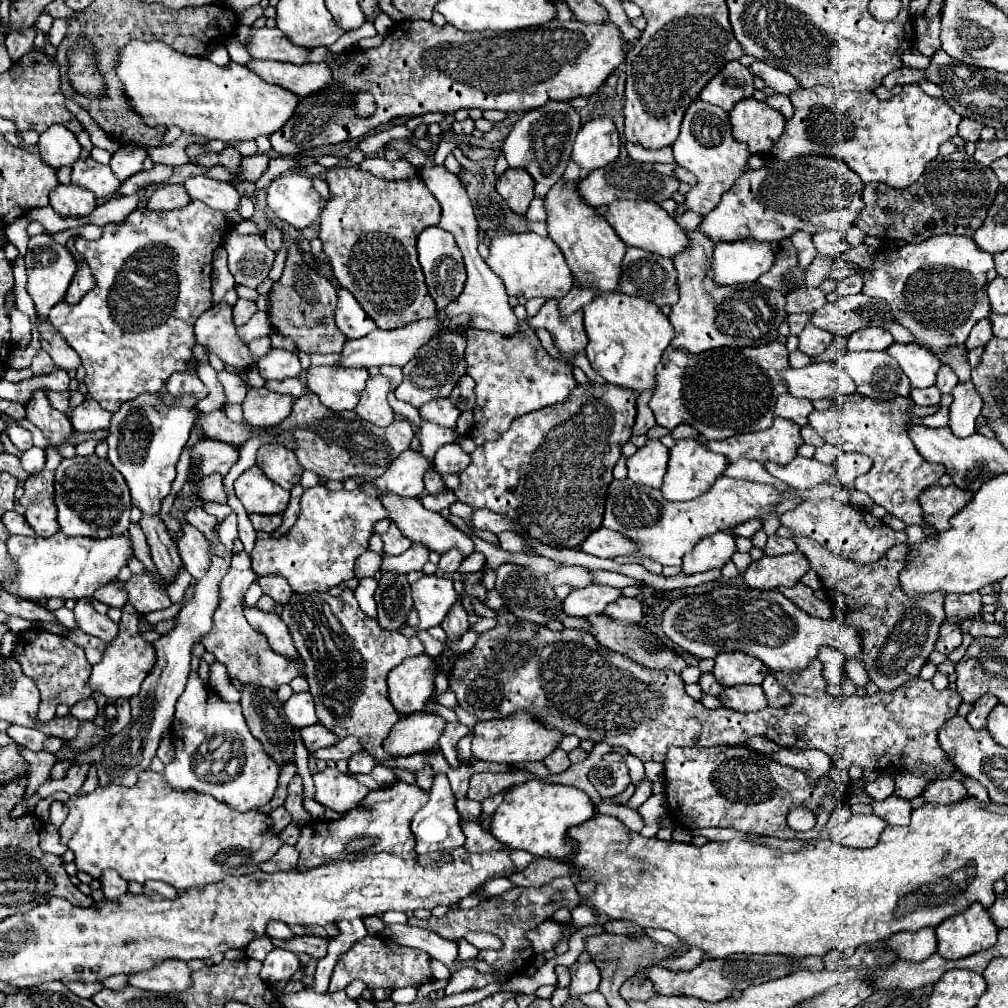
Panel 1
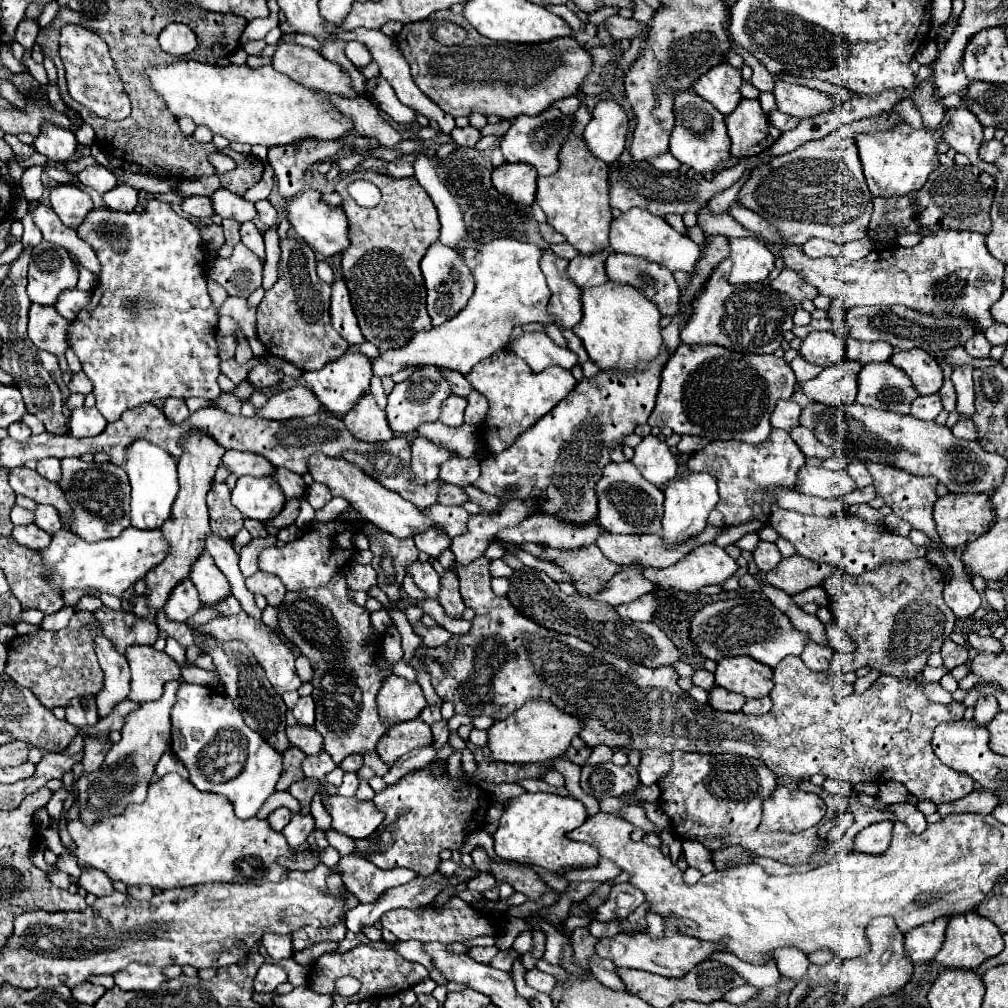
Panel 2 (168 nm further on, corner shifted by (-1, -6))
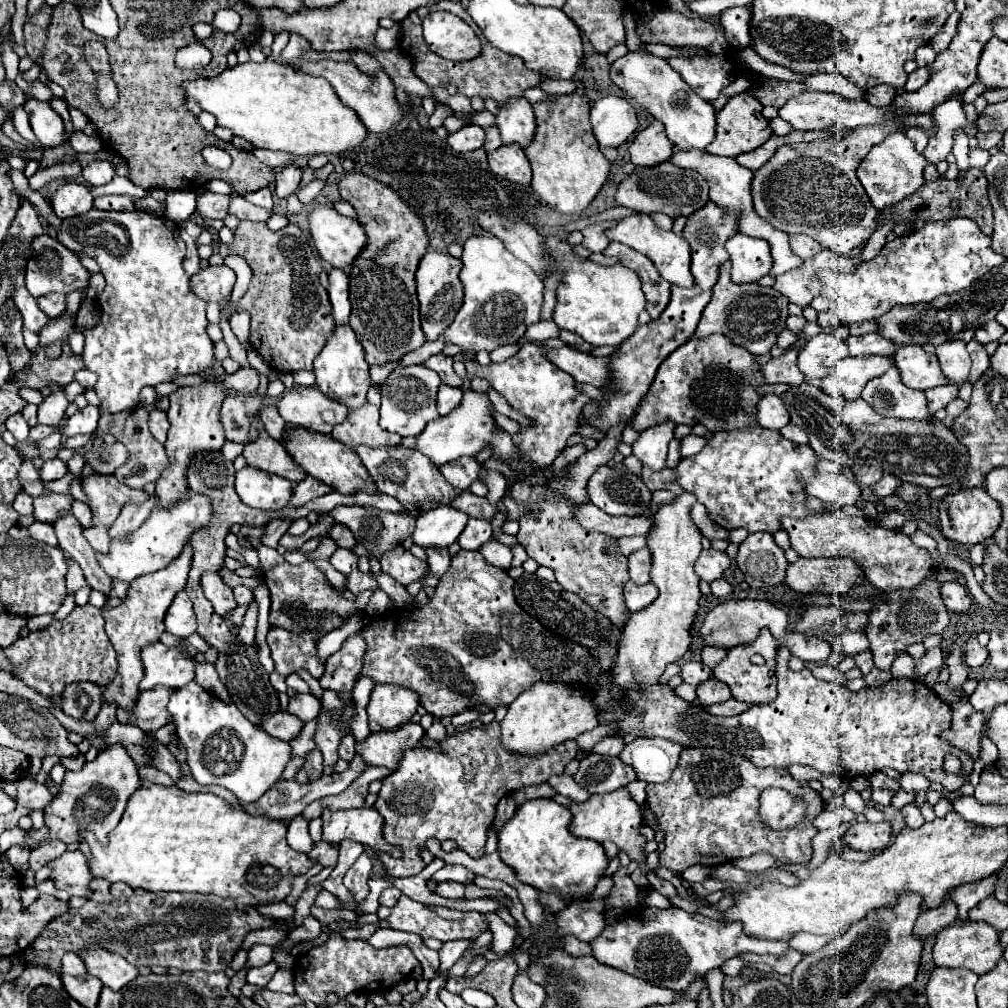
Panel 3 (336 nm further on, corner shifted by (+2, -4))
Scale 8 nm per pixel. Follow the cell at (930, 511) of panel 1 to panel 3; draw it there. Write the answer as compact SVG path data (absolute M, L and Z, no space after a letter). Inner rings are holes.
M978 487L978 489L958 489L956 493L946 495L938 505L938 513L940 513L942 535L948 541L964 543L964 545L976 545L976 543L986 541L988 537L994 535L994 531L998 529L998 525L1002 521L1000 503L994 501L986 493L986 489L982 489L982 487Z

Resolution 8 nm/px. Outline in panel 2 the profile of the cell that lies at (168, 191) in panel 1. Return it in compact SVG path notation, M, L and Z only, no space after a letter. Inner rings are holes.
M191 195L183 201L181 209L197 219L205 219L205 217L211 217L215 211L213 211L213 205L211 205L211 199L209 197L197 197L197 195Z

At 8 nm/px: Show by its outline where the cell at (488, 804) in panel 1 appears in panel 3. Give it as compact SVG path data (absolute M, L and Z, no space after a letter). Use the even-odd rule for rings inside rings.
M446 865L446 867L442 867L440 871L436 871L434 875L432 875L432 883L442 883L442 881L456 881L456 883L470 883L470 879L472 879L472 873L470 873L470 869L466 869L466 867L462 867L462 865Z

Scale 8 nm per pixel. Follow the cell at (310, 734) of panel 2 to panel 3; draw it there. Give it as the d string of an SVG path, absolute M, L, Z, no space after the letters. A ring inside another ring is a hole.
M278 711L274 715L266 715L262 719L262 727L268 735L280 739L280 741L290 741L292 737L298 737L298 733L302 731L304 721L300 721L298 717Z

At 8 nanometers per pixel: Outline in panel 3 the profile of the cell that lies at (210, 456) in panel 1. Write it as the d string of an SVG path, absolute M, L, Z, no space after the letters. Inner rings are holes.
M260 433L262 437L254 443L246 443L242 457L246 459L246 465L264 469L266 473L280 475L290 479L292 483L298 483L306 477L306 471L286 453L286 449L272 439L268 433Z

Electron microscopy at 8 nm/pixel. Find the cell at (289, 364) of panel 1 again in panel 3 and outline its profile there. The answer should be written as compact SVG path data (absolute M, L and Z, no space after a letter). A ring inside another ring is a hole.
M240 367L236 373L226 375L226 385L240 393L254 393L260 385L260 375L252 367Z

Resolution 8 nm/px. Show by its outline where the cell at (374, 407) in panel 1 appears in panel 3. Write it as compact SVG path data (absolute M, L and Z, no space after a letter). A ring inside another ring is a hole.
M366 403L362 409L350 409L348 417L334 427L332 437L348 447L358 445L382 447L382 445L398 445L398 441L402 441L398 435L380 429L378 407L372 403Z

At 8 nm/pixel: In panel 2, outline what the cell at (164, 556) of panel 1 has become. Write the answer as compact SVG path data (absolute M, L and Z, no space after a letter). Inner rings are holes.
M185 579L173 589L165 605L165 615L169 621L185 623L189 617L193 617L199 611L199 607L201 607L201 601L199 601L197 589L191 583L191 579Z

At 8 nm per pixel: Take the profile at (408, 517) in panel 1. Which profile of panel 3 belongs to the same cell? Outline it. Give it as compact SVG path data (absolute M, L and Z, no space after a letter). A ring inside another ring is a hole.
M298 427L298 431L294 431L294 435L290 435L286 439L286 451L294 457L294 461L308 475L322 481L324 485L330 485L338 493L356 495L356 493L362 491L362 493L370 493L370 495L380 495L378 487L374 485L374 481L370 481L370 477L366 473L366 467L362 465L356 451L342 445L340 441L332 439L330 435L322 435L322 433L314 433L314 431L308 431L304 427Z

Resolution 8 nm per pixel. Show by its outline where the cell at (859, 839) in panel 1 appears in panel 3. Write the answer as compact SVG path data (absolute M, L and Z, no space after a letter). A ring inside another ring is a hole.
M864 821L864 823L854 823L848 829L844 841L848 847L858 851L880 853L890 845L890 837L892 837L892 827L888 821L882 821L882 823Z

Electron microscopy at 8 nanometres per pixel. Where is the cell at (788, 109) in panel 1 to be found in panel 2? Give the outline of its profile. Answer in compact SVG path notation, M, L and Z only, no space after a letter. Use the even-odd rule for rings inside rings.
M773 111L773 115L769 115L769 121L779 129L779 131L789 131L795 129L799 125L797 119L793 119L791 115L785 115L781 111Z

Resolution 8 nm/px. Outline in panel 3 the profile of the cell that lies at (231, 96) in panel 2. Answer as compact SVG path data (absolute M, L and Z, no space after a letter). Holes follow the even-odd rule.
M266 59L262 63L242 63L236 65L234 69L226 69L216 77L196 77L188 79L182 83L182 91L186 99L196 99L202 111L208 111L216 117L216 125L230 129L234 135L250 141L254 147L260 149L272 149L272 151L286 151L296 157L310 157L318 153L342 153L358 143L364 141L366 137L366 127L358 119L358 115L352 109L346 109L330 83L322 77L310 77L304 73L296 73L292 65L284 65L280 61Z

